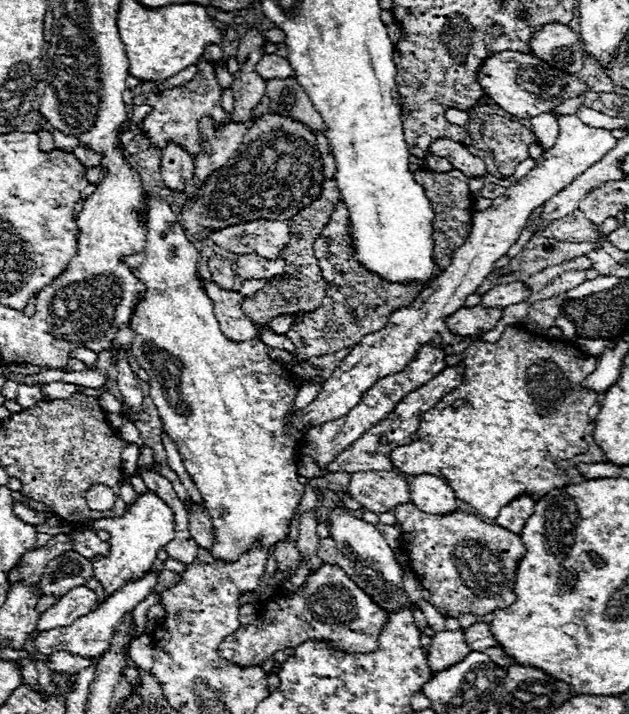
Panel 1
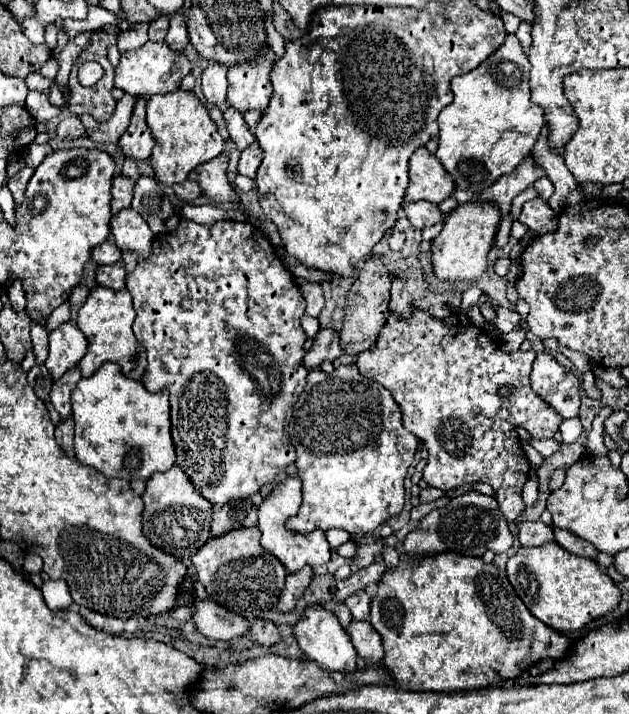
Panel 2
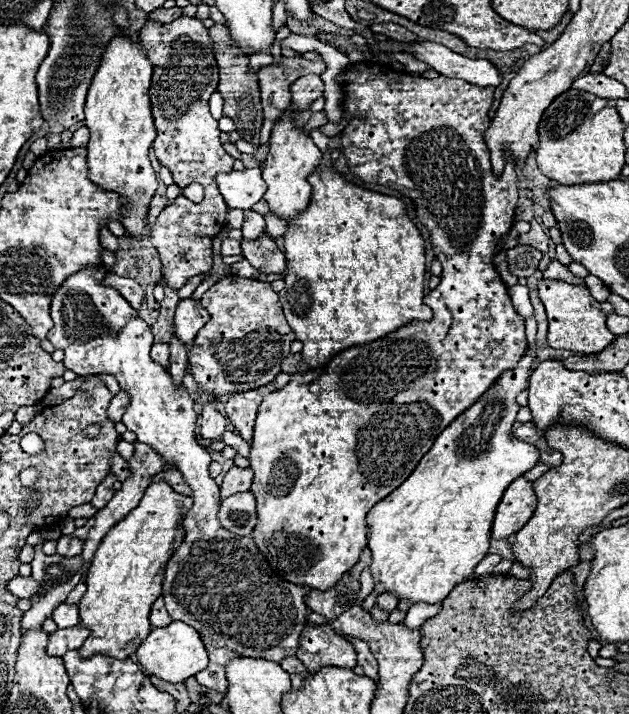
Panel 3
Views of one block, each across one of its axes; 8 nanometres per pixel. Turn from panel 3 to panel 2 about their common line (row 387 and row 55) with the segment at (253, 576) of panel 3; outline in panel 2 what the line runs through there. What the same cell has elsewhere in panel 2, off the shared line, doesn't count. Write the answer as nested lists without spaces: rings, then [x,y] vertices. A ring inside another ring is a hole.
[[[146,42],[138,50],[128,50],[120,54],[120,64],[116,68],[114,86],[134,94],[134,96],[152,96],[152,94],[166,94],[180,88],[180,80],[190,74],[192,64],[186,60],[184,54],[174,54],[166,42]]]

